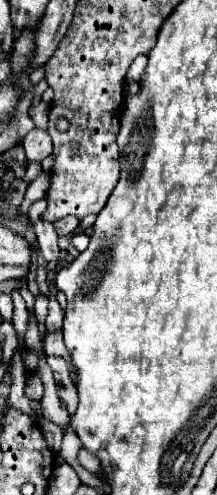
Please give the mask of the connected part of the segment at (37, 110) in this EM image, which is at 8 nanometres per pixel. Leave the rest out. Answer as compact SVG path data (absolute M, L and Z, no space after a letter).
M40 103L40 105L34 107L34 109L30 109L30 115L32 115L36 127L42 129L42 131L48 131L48 111L50 111L50 109L48 109L48 105L44 105L44 103Z

